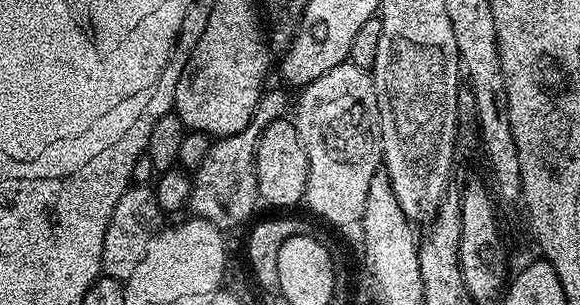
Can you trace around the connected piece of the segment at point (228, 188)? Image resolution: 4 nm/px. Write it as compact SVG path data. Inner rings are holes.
M283 89L265 91L258 104L254 119L244 130L224 138L216 138L202 164L192 176L189 211L197 218L205 218L223 232L240 226L258 206L256 174L256 146L261 132L268 123L285 117L290 106ZM284 92L284 93L283 93ZM192 210L192 211L191 211Z

